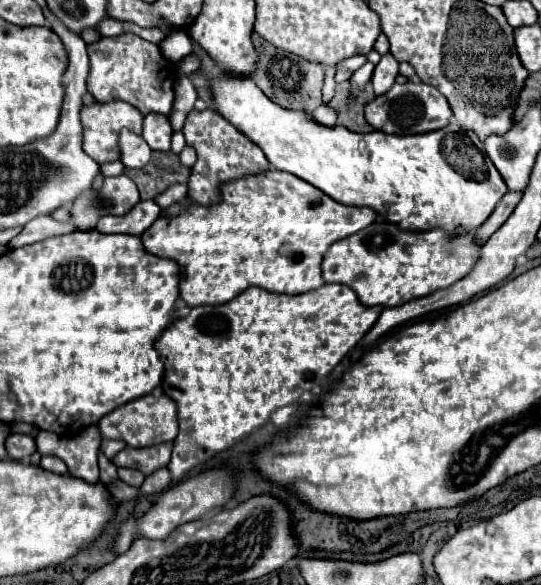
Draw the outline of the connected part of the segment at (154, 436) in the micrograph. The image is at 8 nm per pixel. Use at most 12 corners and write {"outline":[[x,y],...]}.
{"outline":[[133,399],[99,423],[103,439],[131,447],[173,441],[177,405]]}

